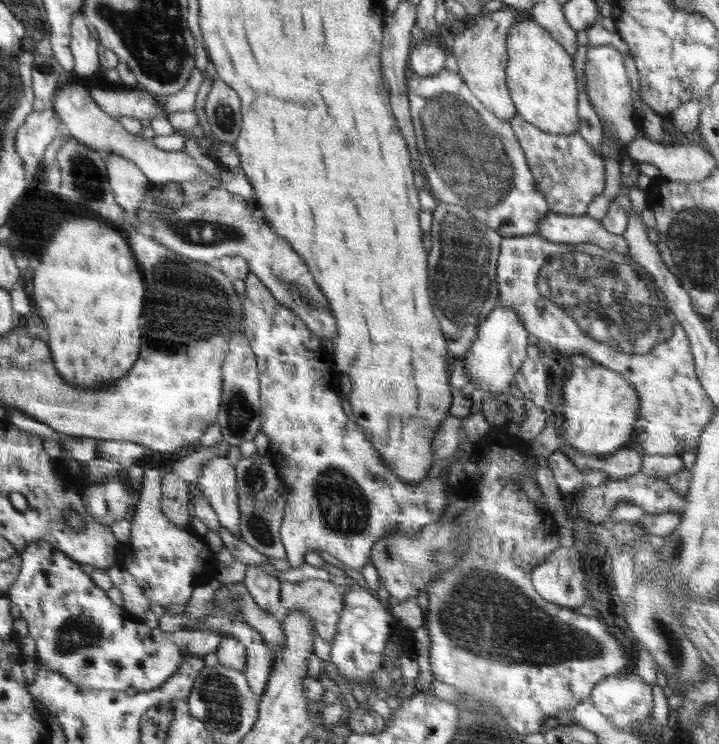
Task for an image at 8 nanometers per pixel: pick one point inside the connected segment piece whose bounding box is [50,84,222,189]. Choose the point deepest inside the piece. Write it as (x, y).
(74, 106)

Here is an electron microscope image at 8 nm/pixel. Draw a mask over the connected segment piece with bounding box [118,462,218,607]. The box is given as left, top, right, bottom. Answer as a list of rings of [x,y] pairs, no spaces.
[[[146,462],[143,468],[142,488],[137,493],[137,506],[129,517],[130,538],[128,542],[120,545],[118,558],[138,581],[150,602],[158,602],[163,607],[170,603],[187,604],[196,586],[215,575],[218,560],[201,536],[189,527],[174,526],[160,511],[163,479],[160,474],[161,467]]]

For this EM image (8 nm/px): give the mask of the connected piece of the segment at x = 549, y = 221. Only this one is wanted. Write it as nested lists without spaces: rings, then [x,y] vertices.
[[[549,212],[540,220],[537,235],[554,243],[596,244],[605,251],[613,251],[630,258],[626,238],[607,232],[599,220],[588,214],[568,216]]]

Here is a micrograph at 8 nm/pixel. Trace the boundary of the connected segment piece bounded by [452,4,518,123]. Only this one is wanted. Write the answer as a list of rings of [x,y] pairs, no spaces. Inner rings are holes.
[[[502,4],[498,11],[484,14],[474,26],[456,34],[452,42],[452,53],[464,83],[494,116],[508,123],[517,112],[506,84],[505,70],[508,64],[506,37],[510,28],[518,22],[516,18],[518,10],[508,4]]]

